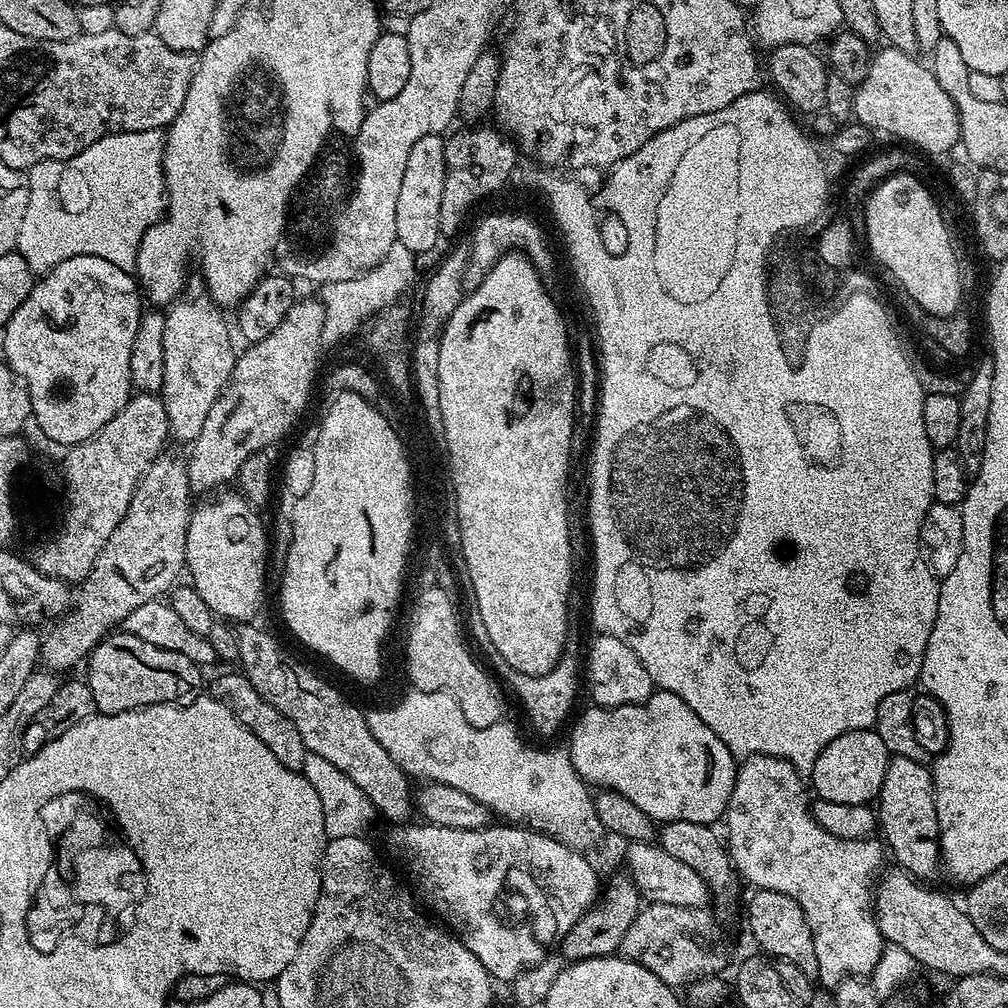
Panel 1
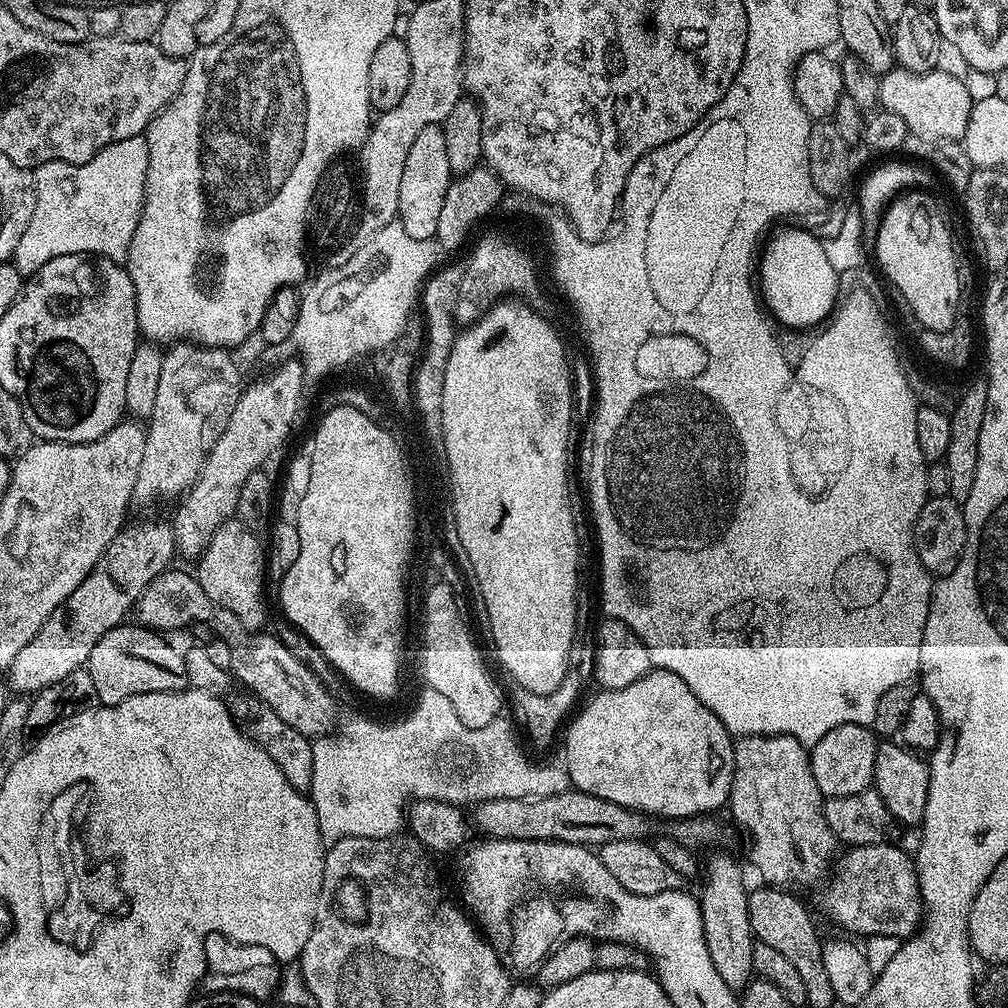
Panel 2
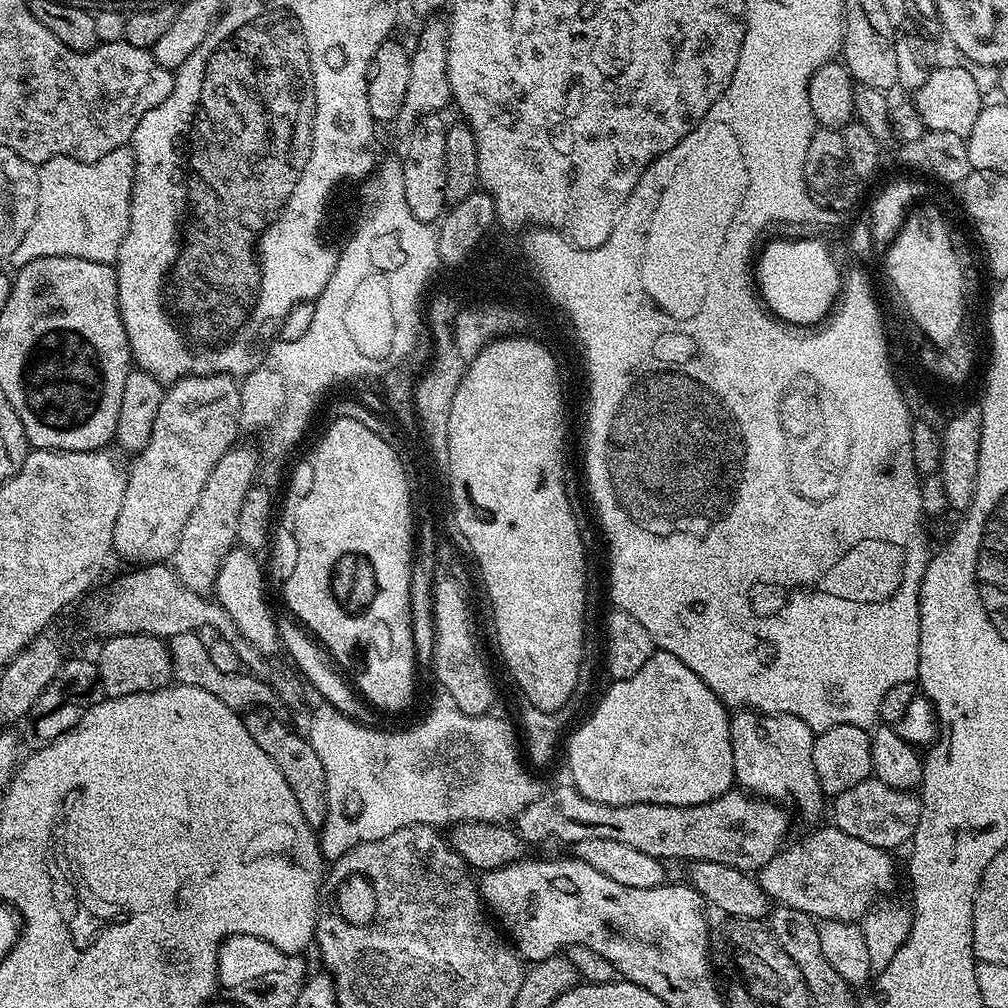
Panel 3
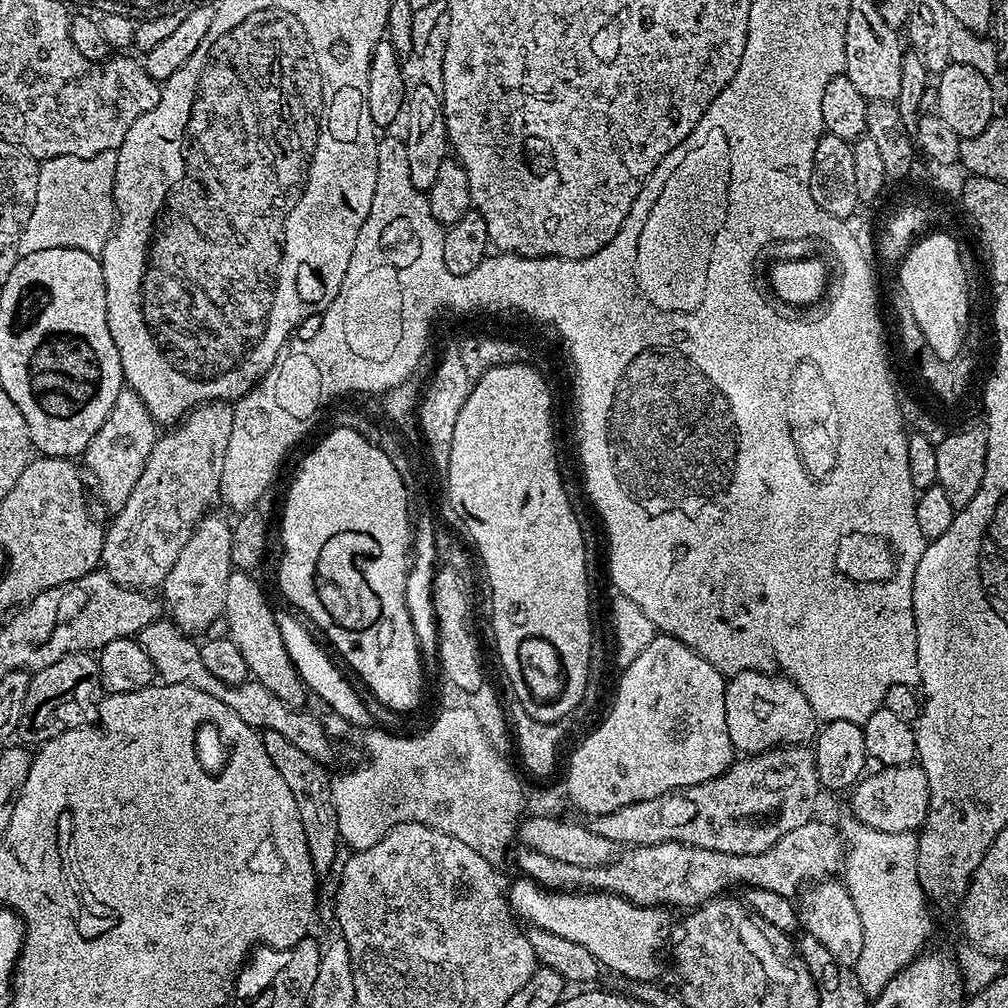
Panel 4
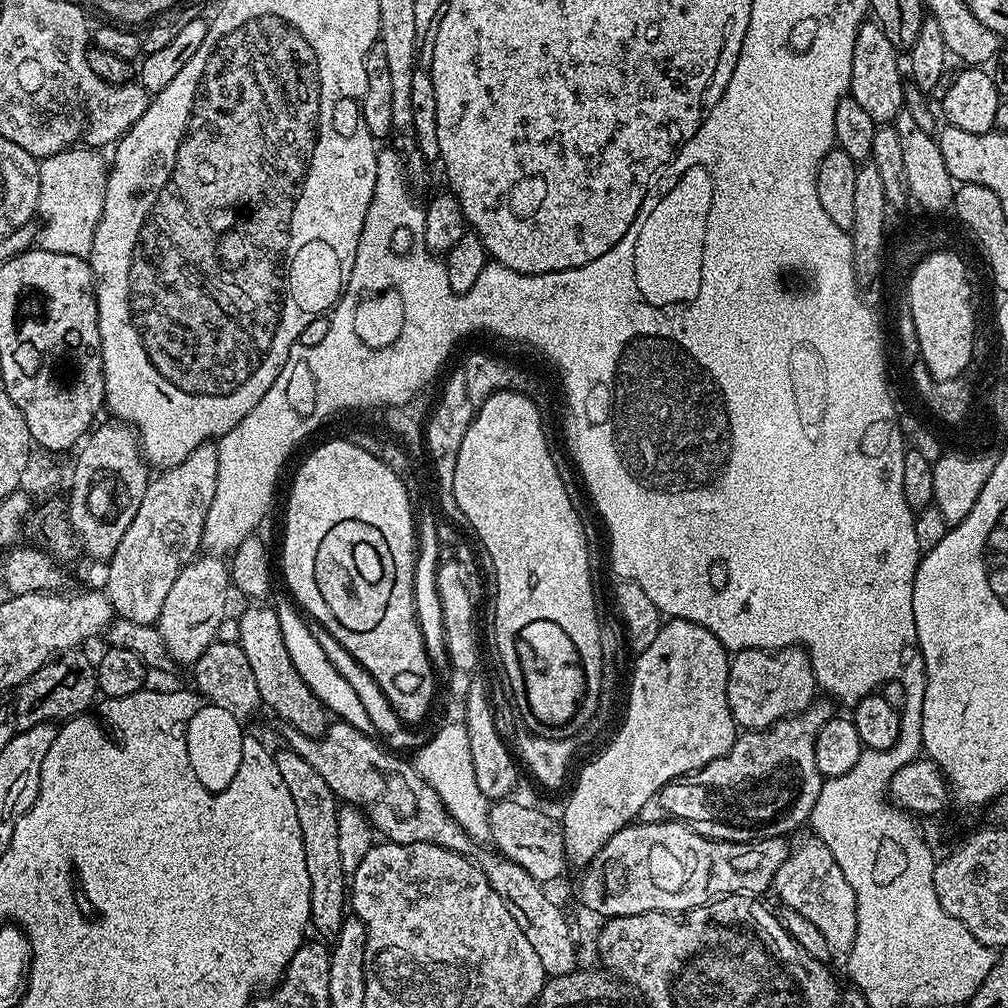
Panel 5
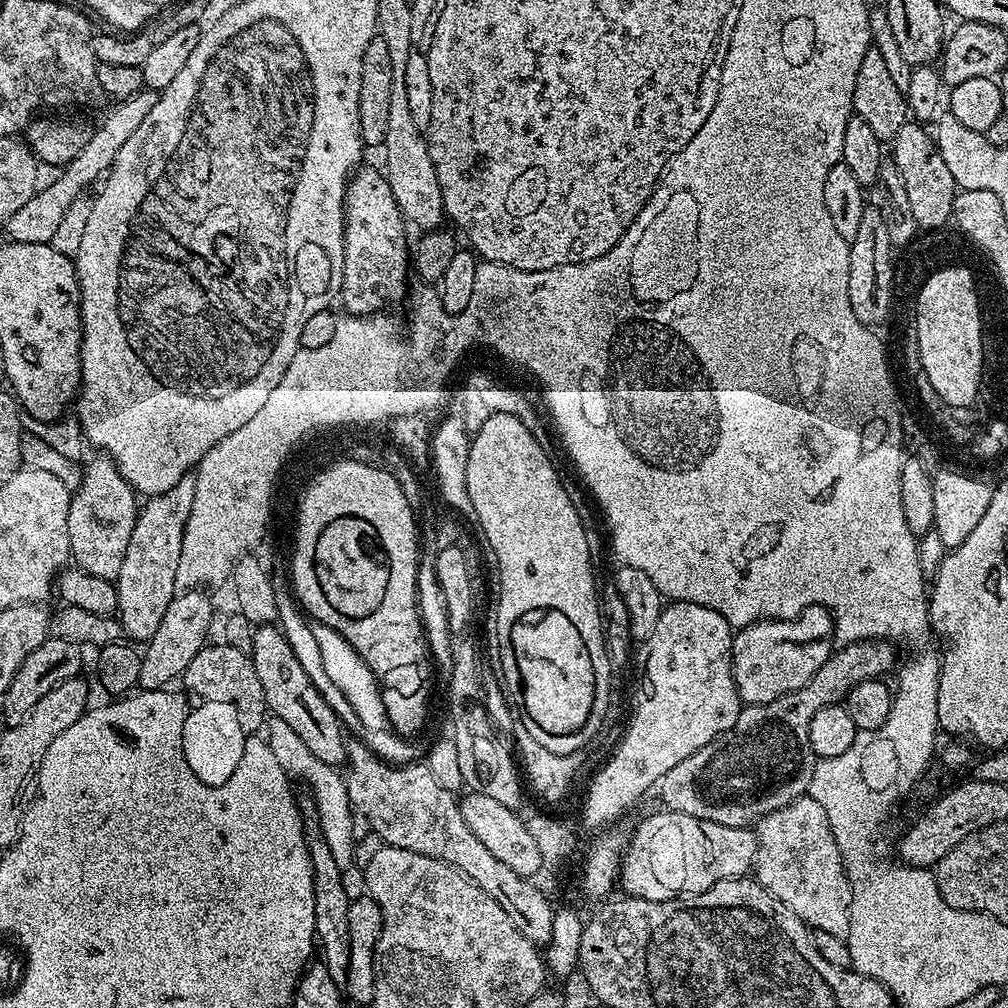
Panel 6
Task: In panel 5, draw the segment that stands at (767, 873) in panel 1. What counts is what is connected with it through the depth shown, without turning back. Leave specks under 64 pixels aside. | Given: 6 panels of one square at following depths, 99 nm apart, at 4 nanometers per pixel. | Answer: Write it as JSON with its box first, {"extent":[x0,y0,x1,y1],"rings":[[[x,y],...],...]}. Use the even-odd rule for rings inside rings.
{"extent":[726,648,817,729],"rings":[[[747,648],[735,653],[728,666],[726,698],[741,729],[768,728],[774,722],[805,712],[817,699],[816,675],[803,648]]]}

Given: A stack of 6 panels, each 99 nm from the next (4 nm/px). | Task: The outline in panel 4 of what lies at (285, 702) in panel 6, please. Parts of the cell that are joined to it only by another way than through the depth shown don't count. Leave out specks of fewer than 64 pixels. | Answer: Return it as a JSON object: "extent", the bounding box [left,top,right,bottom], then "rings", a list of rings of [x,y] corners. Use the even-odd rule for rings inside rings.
{"extent":[223,570,310,708],"rings":[[[234,570],[226,582],[226,606],[224,607],[223,617],[230,626],[230,638],[234,642],[234,646],[238,646],[242,658],[246,658],[246,666],[251,679],[257,680],[262,686],[266,686],[266,690],[270,690],[270,694],[282,698],[282,702],[286,702],[286,706],[304,708],[306,704],[304,699],[309,698],[310,692],[305,687],[295,665],[291,662],[290,654],[286,652],[286,645],[282,642],[281,631],[276,621],[276,612],[274,608],[268,605],[268,596],[260,589],[260,584],[254,577],[255,575],[247,572]]]}

